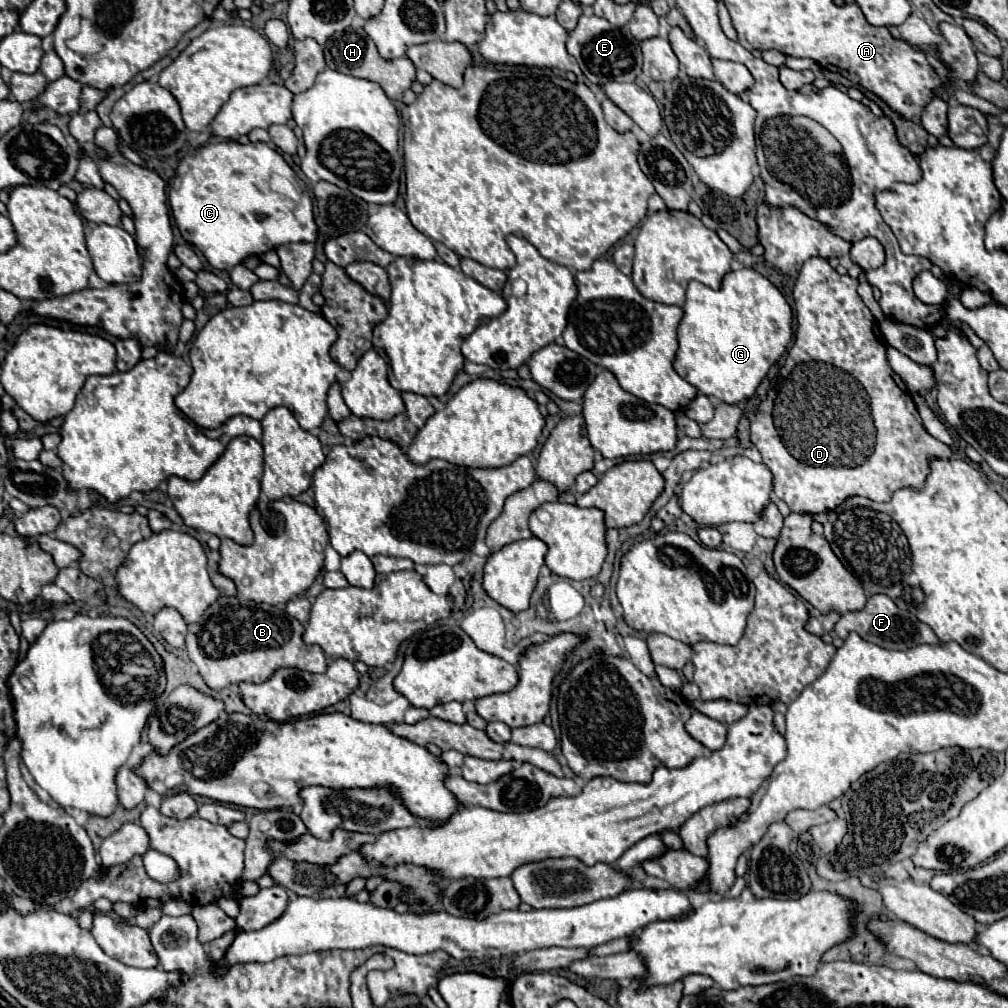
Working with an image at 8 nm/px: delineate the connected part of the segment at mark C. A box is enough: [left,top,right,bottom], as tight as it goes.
[168,141,316,271]

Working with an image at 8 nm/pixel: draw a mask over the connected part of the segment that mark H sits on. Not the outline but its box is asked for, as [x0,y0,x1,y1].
[324,27,416,99]

